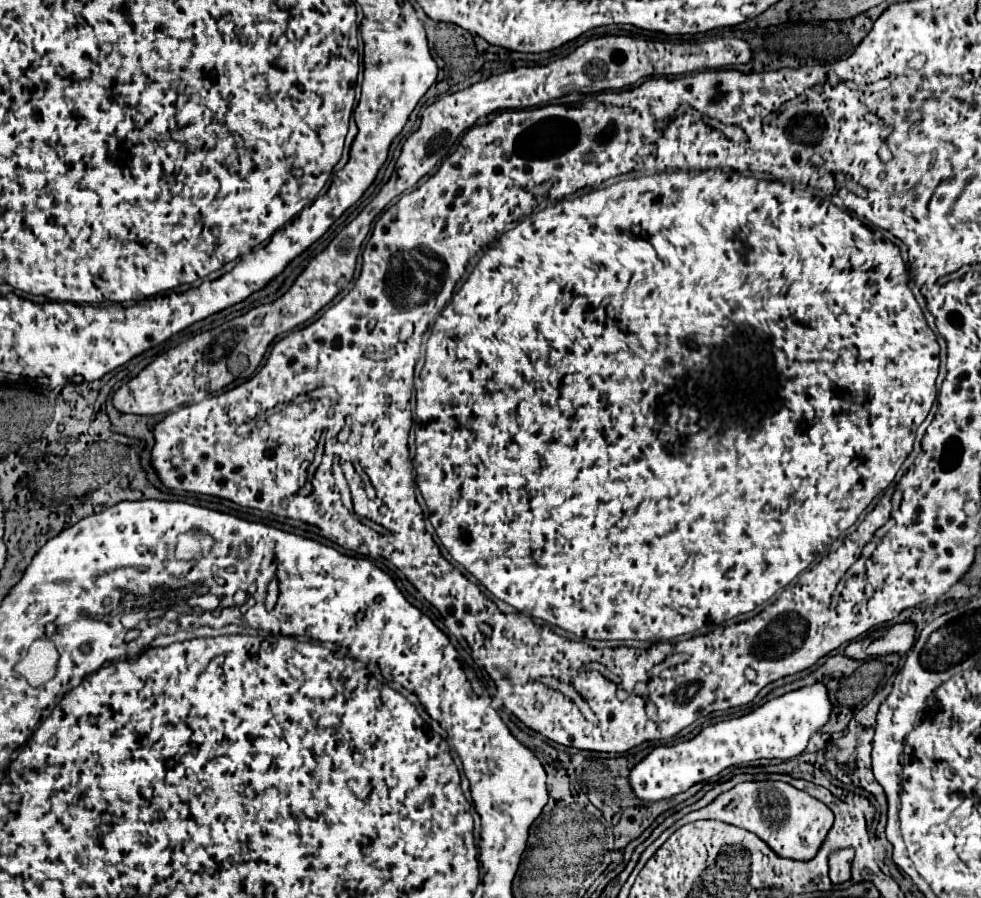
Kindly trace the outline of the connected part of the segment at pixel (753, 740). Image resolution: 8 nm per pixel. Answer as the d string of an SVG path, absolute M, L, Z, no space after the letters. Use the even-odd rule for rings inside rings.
M823 682L791 690L779 698L773 698L757 710L711 724L703 728L695 738L677 742L673 746L653 748L639 764L631 768L629 786L639 800L665 800L679 792L685 792L701 780L709 780L729 766L749 764L759 758L791 760L807 748L811 736L819 732L833 714L833 702Z

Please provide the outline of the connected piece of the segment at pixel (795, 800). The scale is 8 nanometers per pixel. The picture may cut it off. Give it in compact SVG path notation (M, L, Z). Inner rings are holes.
M757 780L757 782L739 782L729 792L719 794L705 808L689 812L687 816L677 820L671 828L667 828L651 846L661 846L665 842L667 832L675 832L683 824L689 824L689 822L695 822L701 818L723 820L727 824L745 828L745 830L757 834L761 840L765 840L769 844L769 848L773 848L773 852L777 852L779 856L795 858L795 860L813 858L821 846L821 840L833 826L833 812L817 798L813 798L807 792L797 790L795 786L781 782L781 780Z

